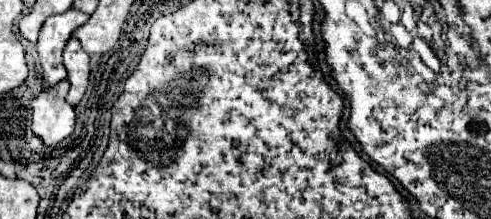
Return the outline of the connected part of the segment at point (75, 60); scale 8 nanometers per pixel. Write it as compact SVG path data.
M72 37L64 49L64 65L68 71L68 81L70 81L70 91L66 95L66 101L76 107L80 99L86 93L88 87L88 77L90 77L90 63L88 55L80 47L80 41Z

